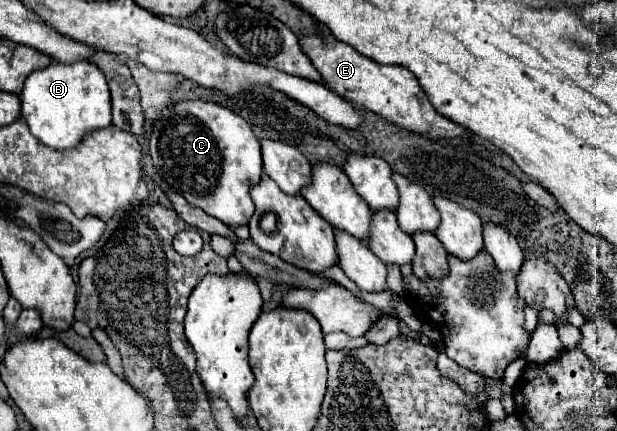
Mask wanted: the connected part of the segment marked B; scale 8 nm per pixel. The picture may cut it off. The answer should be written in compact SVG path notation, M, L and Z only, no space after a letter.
M51 62L45 70L25 80L19 98L21 118L27 122L31 134L55 150L75 148L89 132L111 124L111 94L105 76L93 62Z

